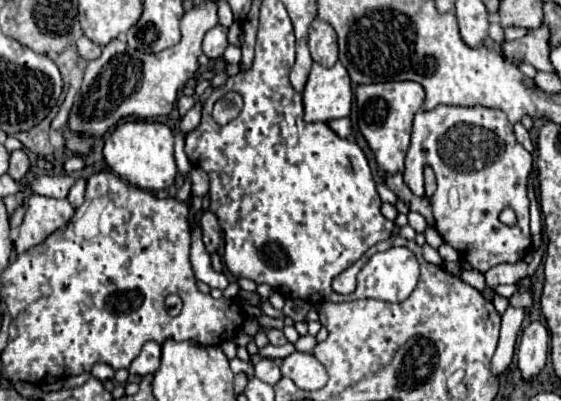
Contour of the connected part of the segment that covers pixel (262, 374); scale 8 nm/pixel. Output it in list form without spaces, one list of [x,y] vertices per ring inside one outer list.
[[[259,359],[255,363],[255,377],[269,385],[275,385],[281,379],[281,369],[275,359]]]

